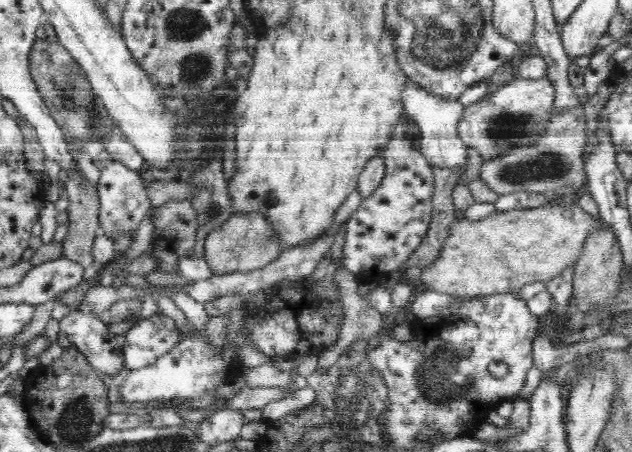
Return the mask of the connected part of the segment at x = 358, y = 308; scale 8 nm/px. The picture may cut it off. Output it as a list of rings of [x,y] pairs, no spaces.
[[[341,265],[335,272],[335,283],[339,284],[343,305],[343,326],[337,340],[337,352],[345,350],[355,341],[373,342],[383,329],[384,317],[361,298],[356,277]]]

